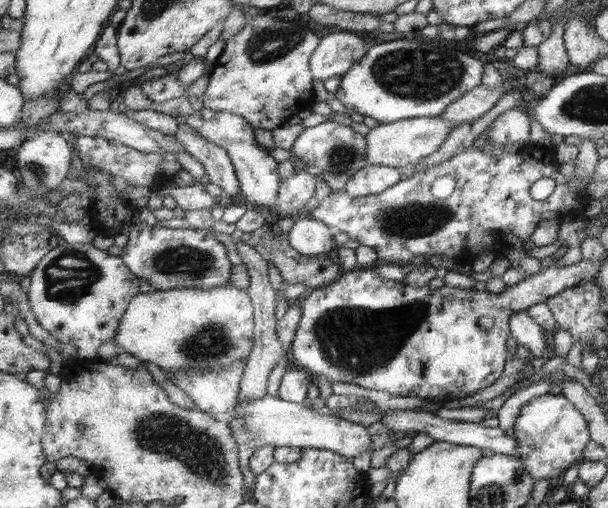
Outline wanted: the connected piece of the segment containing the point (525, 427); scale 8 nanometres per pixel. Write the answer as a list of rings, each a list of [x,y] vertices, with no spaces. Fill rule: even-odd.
[[[547,393],[525,403],[520,408],[513,429],[518,444],[517,457],[524,461],[525,468],[537,482],[541,478],[549,482],[550,478],[561,476],[582,458],[585,446],[592,441],[592,433],[584,413],[562,394]]]

